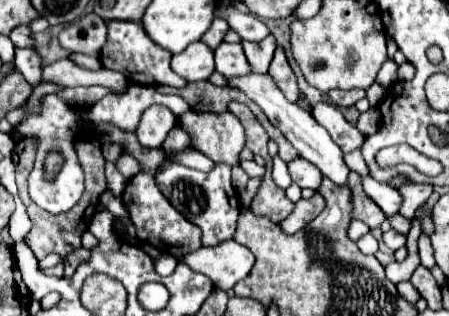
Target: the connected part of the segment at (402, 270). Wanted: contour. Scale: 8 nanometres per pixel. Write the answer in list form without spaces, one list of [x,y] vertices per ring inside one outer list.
[[[415,218],[413,220],[413,228],[407,236],[407,258],[403,262],[391,262],[385,266],[385,274],[393,284],[399,284],[399,282],[405,282],[411,278],[411,274],[415,272],[415,268],[419,266],[419,248],[417,248],[417,238],[421,234],[421,224],[419,220]]]

